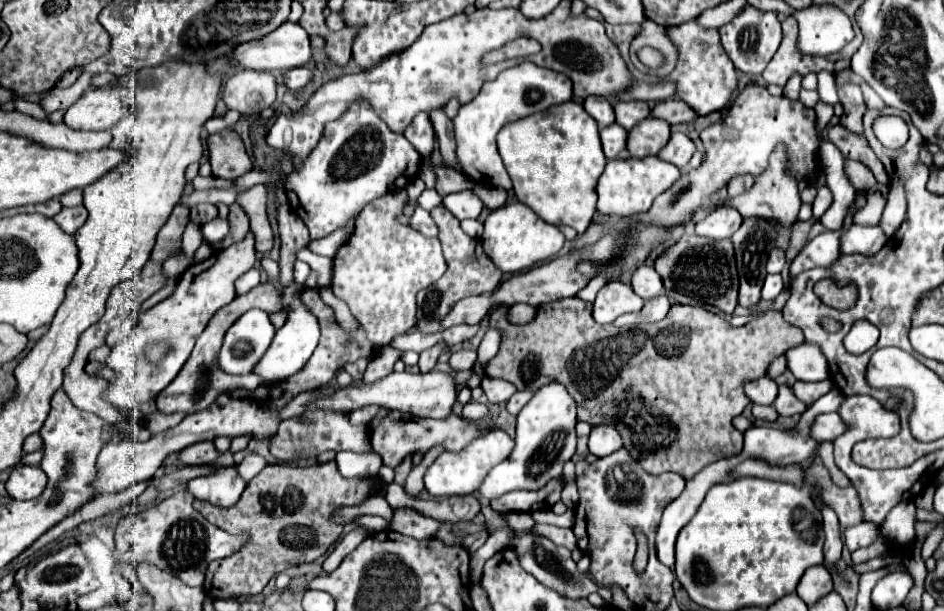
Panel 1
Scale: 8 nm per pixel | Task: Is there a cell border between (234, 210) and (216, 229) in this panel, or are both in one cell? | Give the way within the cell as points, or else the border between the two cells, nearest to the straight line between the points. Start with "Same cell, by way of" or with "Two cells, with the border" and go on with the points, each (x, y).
Two cells, with the border (212, 245), (218, 243), (220, 240), (223, 240), (226, 237), (226, 234), (229, 233), (230, 225), (226, 219)

